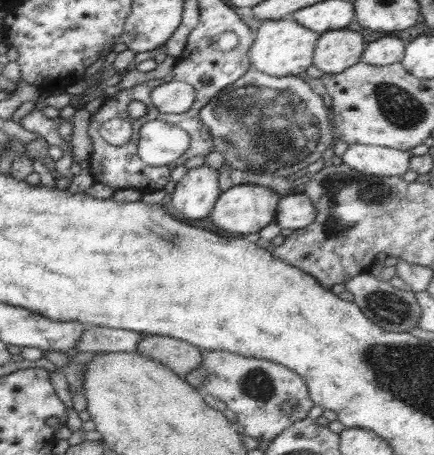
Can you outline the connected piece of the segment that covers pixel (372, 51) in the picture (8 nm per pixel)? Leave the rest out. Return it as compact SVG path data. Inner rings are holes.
M382 37L378 41L367 44L361 60L373 66L386 66L401 62L405 54L406 42L398 37Z

